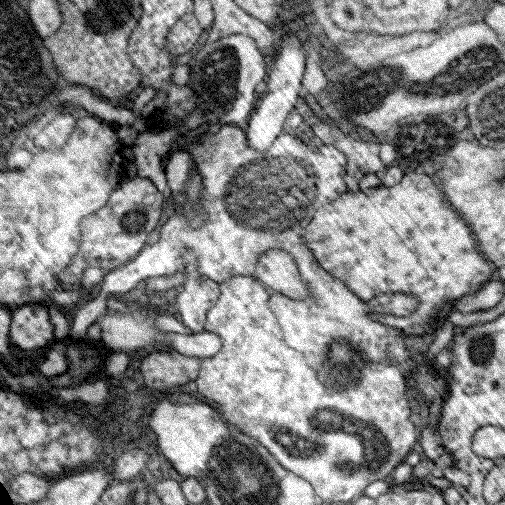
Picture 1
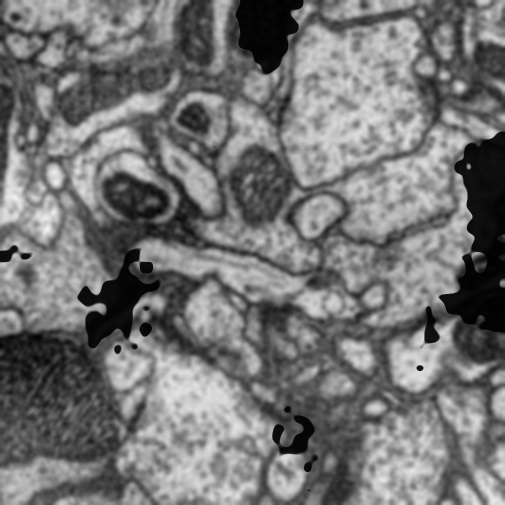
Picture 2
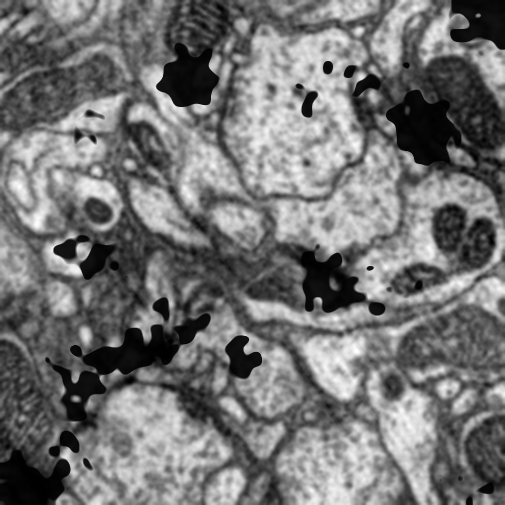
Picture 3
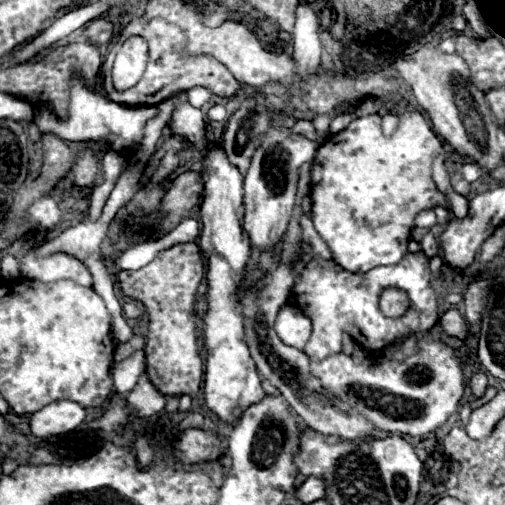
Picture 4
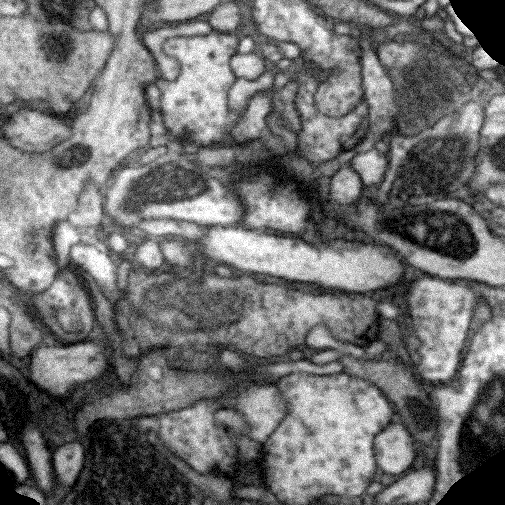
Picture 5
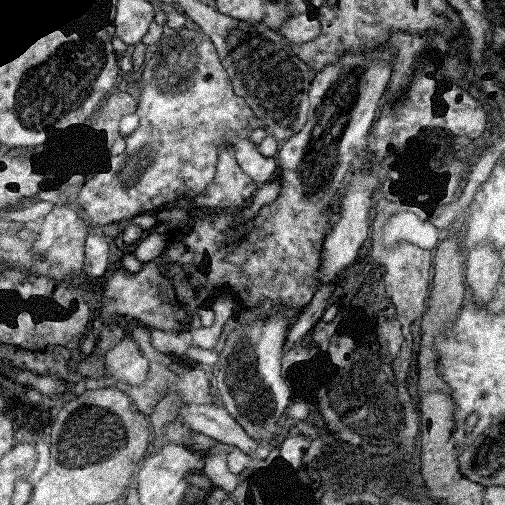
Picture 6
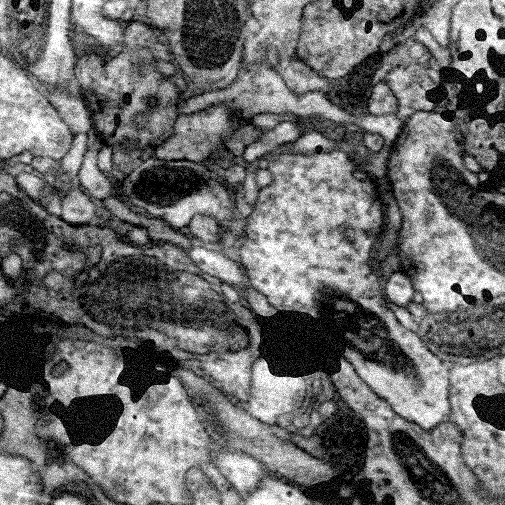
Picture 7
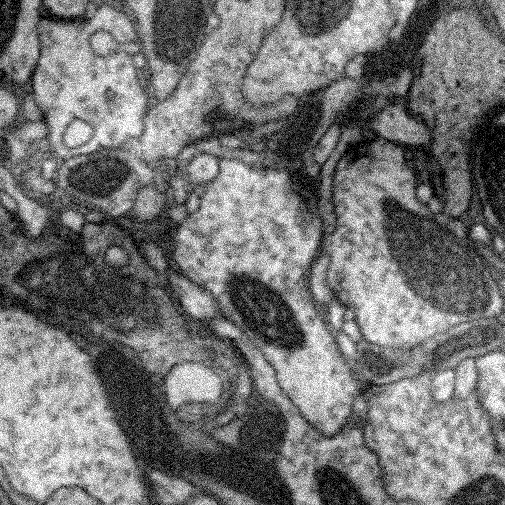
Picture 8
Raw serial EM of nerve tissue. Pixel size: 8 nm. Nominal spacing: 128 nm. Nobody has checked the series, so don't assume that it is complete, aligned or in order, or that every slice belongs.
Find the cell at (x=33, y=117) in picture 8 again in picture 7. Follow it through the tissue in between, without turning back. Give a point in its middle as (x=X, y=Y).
(x=72, y=108)

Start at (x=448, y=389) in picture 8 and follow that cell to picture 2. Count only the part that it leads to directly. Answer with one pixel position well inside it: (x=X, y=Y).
(x=500, y=376)

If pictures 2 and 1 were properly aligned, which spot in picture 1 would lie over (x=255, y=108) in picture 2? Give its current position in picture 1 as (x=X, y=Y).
(x=350, y=162)

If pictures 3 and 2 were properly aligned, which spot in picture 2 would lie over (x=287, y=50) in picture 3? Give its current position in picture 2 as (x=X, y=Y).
(x=344, y=38)

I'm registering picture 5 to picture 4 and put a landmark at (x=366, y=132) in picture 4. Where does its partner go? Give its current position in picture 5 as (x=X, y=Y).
(x=164, y=91)

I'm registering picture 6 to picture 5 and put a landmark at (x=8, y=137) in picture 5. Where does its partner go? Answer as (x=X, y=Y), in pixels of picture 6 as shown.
(x=167, y=498)

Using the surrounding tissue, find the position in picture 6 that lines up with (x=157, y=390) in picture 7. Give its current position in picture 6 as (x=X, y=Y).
(x=447, y=347)

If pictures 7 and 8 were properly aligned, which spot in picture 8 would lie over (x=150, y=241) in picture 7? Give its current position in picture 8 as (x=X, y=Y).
(x=91, y=229)

